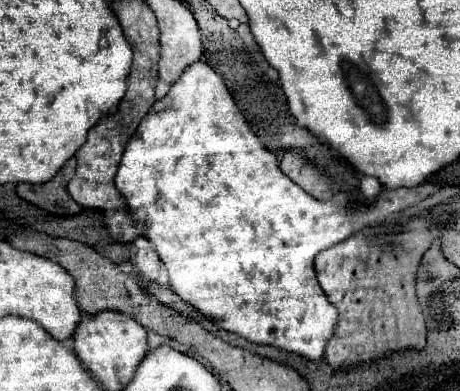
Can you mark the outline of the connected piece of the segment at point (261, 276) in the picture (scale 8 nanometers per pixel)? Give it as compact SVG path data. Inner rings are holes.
M193 62L191 66L187 66L187 70L183 70L183 74L171 84L171 90L157 100L151 110L147 112L147 116L143 118L143 122L139 124L133 140L127 142L117 176L115 176L115 186L119 190L119 194L123 194L125 202L127 202L127 212L131 214L131 220L135 222L135 226L143 232L145 238L149 238L149 242L153 244L155 252L159 254L161 262L167 266L169 270L169 284L173 286L173 292L177 296L181 296L187 304L191 304L193 308L197 308L205 318L213 320L219 328L235 332L243 338L247 338L249 342L255 344L269 344L269 346L277 346L283 348L287 352L295 352L299 356L311 358L311 360L321 360L325 356L325 342L333 336L333 328L335 328L335 320L337 320L337 310L331 306L331 302L327 300L327 296L323 294L315 270L313 270L313 260L315 256L325 250L331 248L335 244L339 244L341 240L349 238L351 234L375 226L379 224L385 216L389 216L391 212L401 212L405 208L411 208L415 204L419 204L421 200L429 198L431 194L439 192L443 186L439 182L425 182L419 184L415 188L395 188L395 190L381 190L381 194L377 196L377 200L373 204L365 204L365 206L357 206L349 202L349 196L345 192L335 194L331 200L315 200L311 198L305 190L299 190L299 186L295 186L295 182L291 182L281 170L279 170L279 160L277 156L265 148L261 144L261 140L257 138L257 134L249 128L243 112L237 108L231 92L227 90L223 78L207 64L207 62Z

